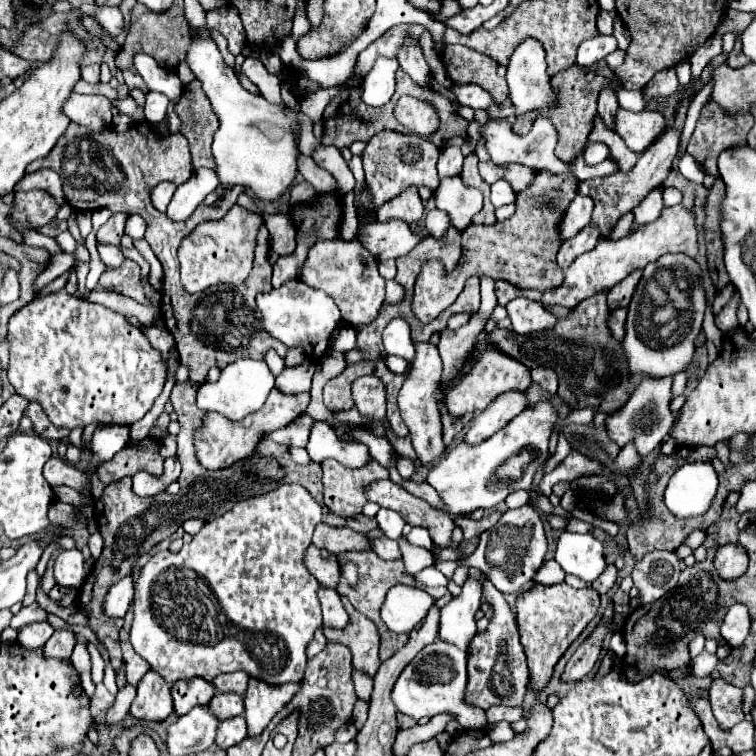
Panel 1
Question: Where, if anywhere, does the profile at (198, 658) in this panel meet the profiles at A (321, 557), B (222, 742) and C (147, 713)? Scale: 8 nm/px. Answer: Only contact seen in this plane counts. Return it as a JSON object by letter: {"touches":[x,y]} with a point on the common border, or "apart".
{"A":{"touches":[308,569]},"B":"apart","C":{"touches":[160,675]}}

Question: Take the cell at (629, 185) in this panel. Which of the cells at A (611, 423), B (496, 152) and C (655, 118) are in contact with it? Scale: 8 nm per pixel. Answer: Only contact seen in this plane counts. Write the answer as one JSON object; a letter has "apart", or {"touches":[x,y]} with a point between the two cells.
{"A":"apart","B":{"touches":[599,176]},"C":{"touches":[654,140]}}

